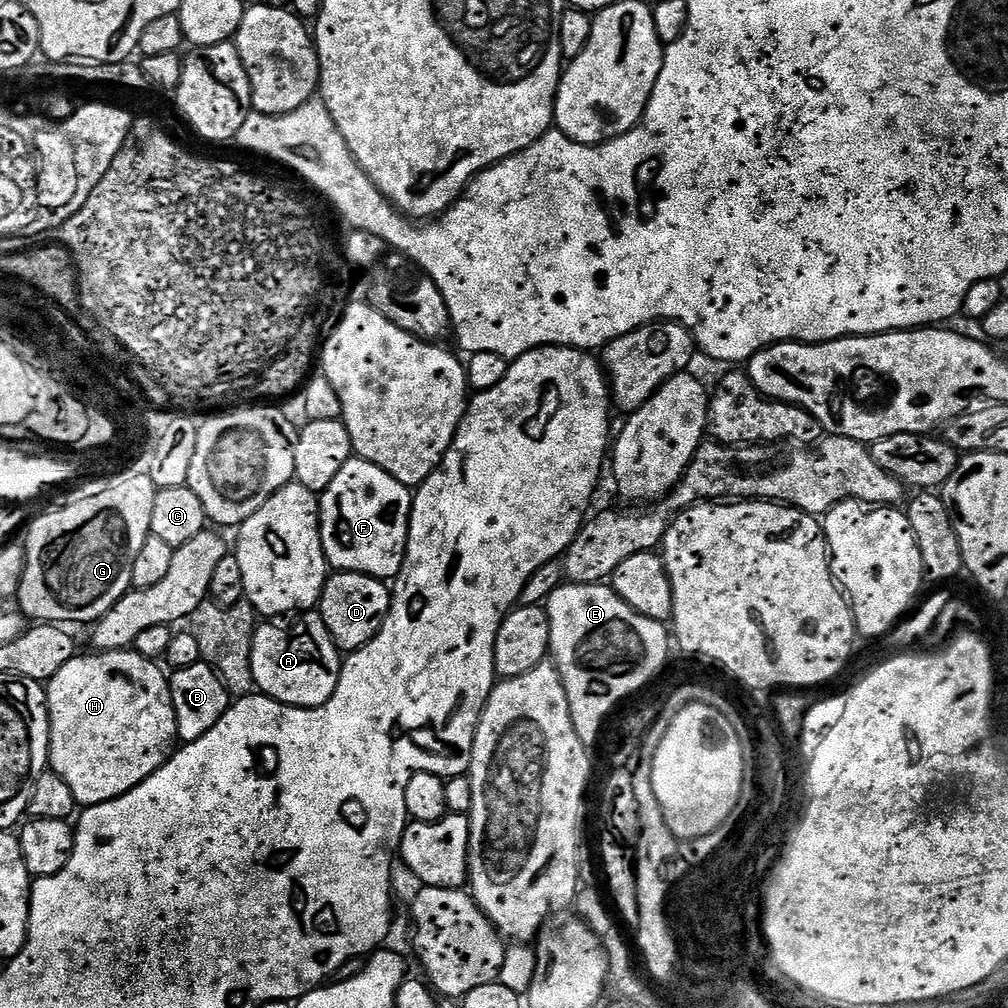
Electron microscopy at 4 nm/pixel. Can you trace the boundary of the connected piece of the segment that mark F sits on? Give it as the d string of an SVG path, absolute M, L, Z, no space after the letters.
M359 458L348 460L319 497L320 537L329 569L395 581L404 565L413 495L413 489L386 474L382 466Z

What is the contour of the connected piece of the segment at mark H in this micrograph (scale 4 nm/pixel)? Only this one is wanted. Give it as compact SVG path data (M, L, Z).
M134 650L97 652L92 656L78 654L58 674L46 681L48 693L48 762L70 786L77 805L91 806L116 800L138 786L154 770L168 761L177 743L176 715L172 705L172 689L165 669L155 660L147 660Z

